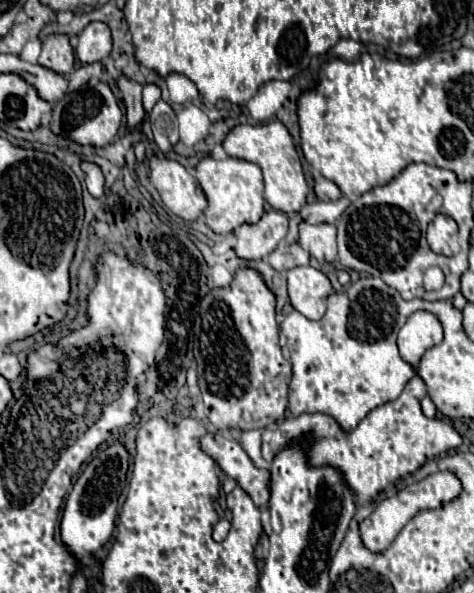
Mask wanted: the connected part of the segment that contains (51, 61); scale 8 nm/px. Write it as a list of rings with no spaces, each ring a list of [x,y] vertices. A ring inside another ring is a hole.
[[[52,34],[42,44],[42,54],[38,64],[56,72],[56,74],[70,74],[74,68],[74,52],[64,34]]]

